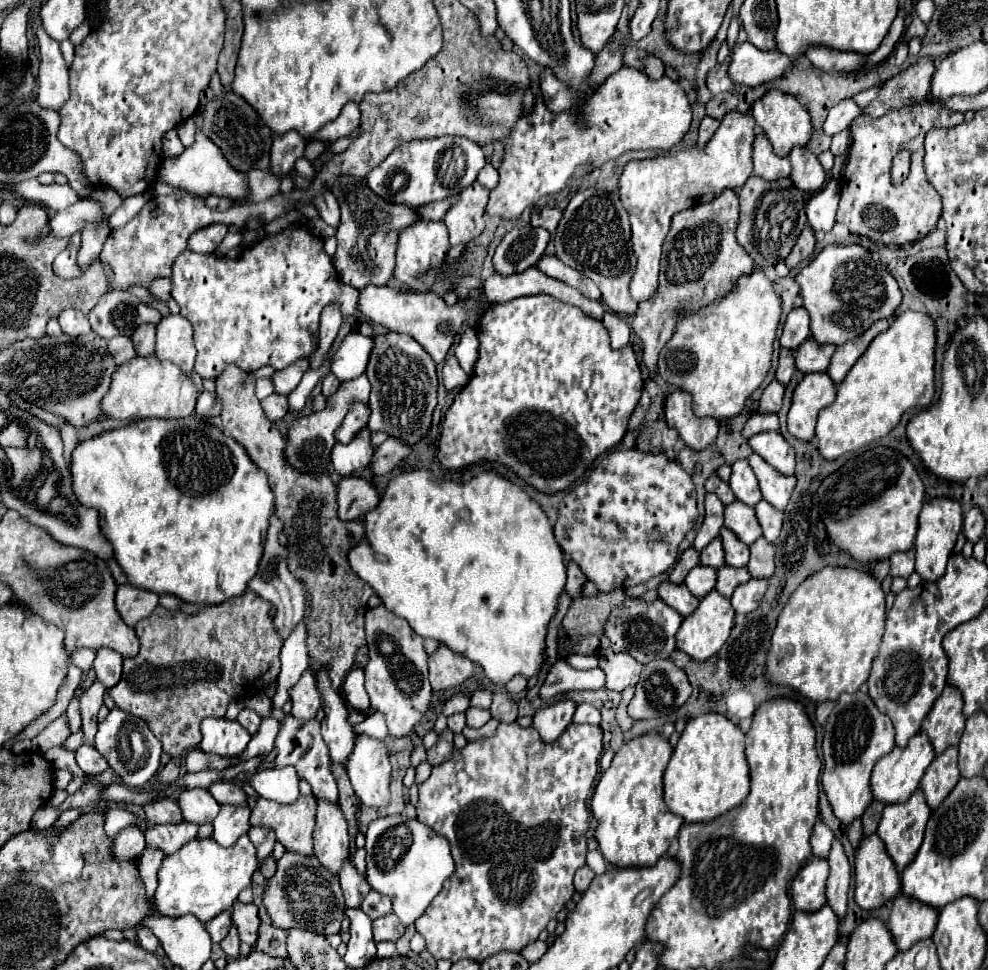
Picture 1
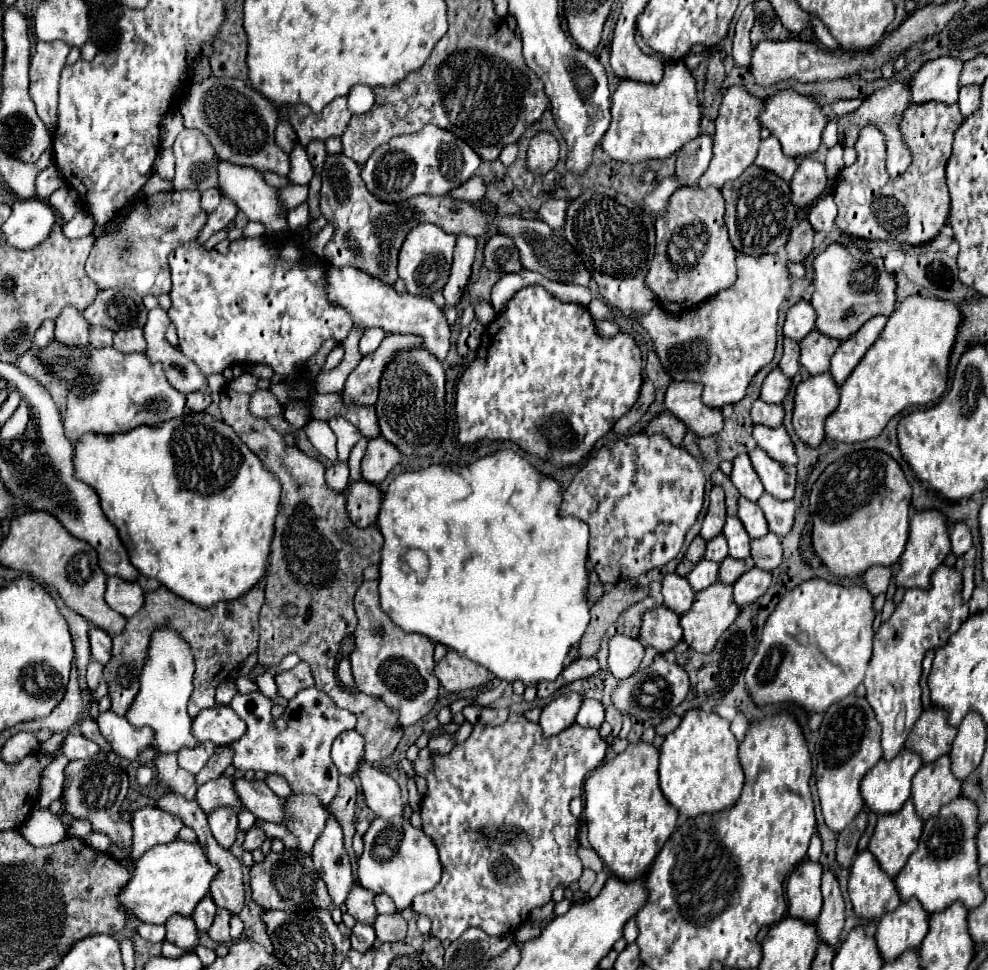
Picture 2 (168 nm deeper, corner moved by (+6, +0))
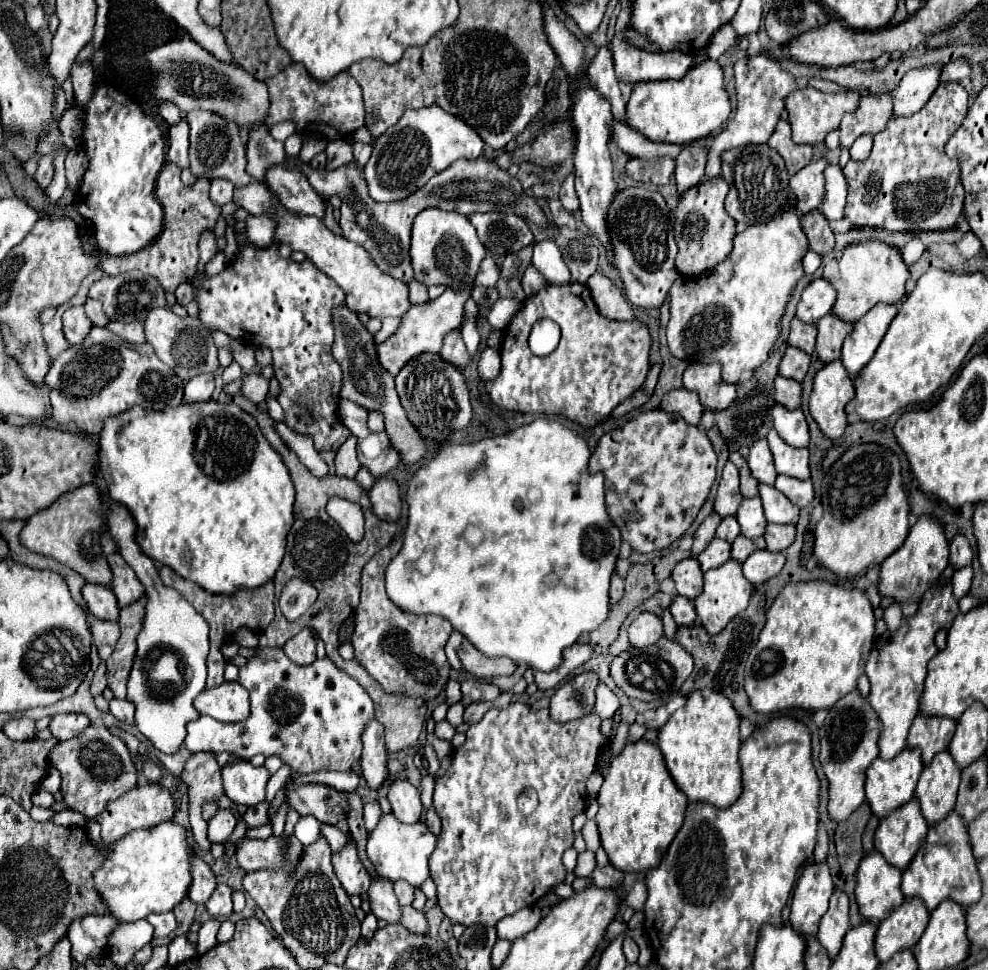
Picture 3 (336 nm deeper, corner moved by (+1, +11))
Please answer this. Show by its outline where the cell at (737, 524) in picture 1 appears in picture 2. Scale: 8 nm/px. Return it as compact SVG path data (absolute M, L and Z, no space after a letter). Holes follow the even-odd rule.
M740 498L738 518L744 522L744 528L748 530L750 538L760 538L760 536L766 536L766 534L768 534L766 516L764 516L762 508L760 508L756 502Z

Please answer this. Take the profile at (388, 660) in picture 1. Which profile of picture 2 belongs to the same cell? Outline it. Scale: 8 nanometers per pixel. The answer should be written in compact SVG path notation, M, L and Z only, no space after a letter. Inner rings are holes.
M364 580L356 592L354 608L358 626L354 630L356 646L350 654L352 676L356 688L372 698L382 700L390 710L398 712L400 724L406 728L424 718L438 700L440 682L434 676L434 642L420 634L406 634L380 610L378 580Z

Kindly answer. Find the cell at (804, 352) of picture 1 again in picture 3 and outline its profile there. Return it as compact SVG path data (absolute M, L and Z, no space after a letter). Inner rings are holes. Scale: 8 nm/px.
M833 313L819 319L817 321L817 345L815 345L815 353L817 353L819 361L831 363L831 361L839 359L841 345L851 329L853 329L853 325L841 321Z

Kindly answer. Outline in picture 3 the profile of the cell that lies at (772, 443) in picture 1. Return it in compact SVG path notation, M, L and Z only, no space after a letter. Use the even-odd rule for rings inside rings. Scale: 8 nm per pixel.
M781 405L773 407L773 427L779 437L793 447L807 447L809 443L809 429L801 409L785 409Z

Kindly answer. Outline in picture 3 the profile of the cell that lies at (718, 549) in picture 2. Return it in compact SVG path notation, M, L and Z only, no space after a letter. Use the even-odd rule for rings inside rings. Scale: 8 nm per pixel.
M725 517L721 521L721 525L717 527L717 533L715 533L715 537L723 539L727 543L733 543L737 535L739 535L739 523L737 523L735 517Z

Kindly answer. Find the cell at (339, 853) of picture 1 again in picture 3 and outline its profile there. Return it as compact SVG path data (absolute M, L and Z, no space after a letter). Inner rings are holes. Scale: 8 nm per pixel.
M351 839L347 841L347 845L341 851L333 853L331 863L333 863L333 869L335 869L337 879L341 881L343 889L349 895L363 895L369 889L371 877L365 871L365 867L361 865L361 861L357 857L355 843Z

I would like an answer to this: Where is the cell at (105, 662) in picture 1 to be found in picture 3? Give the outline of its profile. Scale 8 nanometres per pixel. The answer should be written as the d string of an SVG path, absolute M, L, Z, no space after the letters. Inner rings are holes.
M87 583L81 593L83 593L83 599L87 601L89 613L95 619L103 619L103 621L115 621L115 619L119 619L117 597L113 595L111 589L107 589L103 585L91 585L91 583Z

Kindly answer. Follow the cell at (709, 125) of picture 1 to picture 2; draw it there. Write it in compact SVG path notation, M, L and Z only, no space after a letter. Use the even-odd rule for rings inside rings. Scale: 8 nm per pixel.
M702 134L690 140L676 158L676 178L680 186L696 186L712 160L712 138Z

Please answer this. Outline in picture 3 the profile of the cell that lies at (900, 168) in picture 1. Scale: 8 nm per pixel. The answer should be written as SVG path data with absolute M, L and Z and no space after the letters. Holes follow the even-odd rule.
M883 93L881 97L865 95L853 113L847 113L839 125L841 147L851 147L853 141L863 135L875 135L885 129L887 121L893 117L893 95Z

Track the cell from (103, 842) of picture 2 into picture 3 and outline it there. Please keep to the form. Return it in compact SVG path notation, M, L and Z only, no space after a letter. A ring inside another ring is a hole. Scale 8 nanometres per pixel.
M94 821L86 824L87 835L99 849L105 849L107 861L97 873L93 873L95 889L109 905L111 915L119 921L139 921L149 913L173 911L189 895L191 885L191 859L195 855L193 845L187 839L187 831L173 821L159 823L151 829L133 831L121 841L109 845L100 835L100 825Z

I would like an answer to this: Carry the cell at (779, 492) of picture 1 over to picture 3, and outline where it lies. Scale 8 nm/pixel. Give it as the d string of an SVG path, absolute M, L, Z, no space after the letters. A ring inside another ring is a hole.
M775 429L769 431L767 443L775 461L775 469L779 475L789 475L797 479L809 479L809 451L807 449L795 449L781 441Z

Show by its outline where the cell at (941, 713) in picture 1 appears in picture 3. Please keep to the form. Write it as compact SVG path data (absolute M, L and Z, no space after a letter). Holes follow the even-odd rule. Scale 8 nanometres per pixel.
M917 715L911 729L909 729L907 745L921 749L923 763L927 765L935 753L947 749L953 733L955 733L955 721L953 719Z

